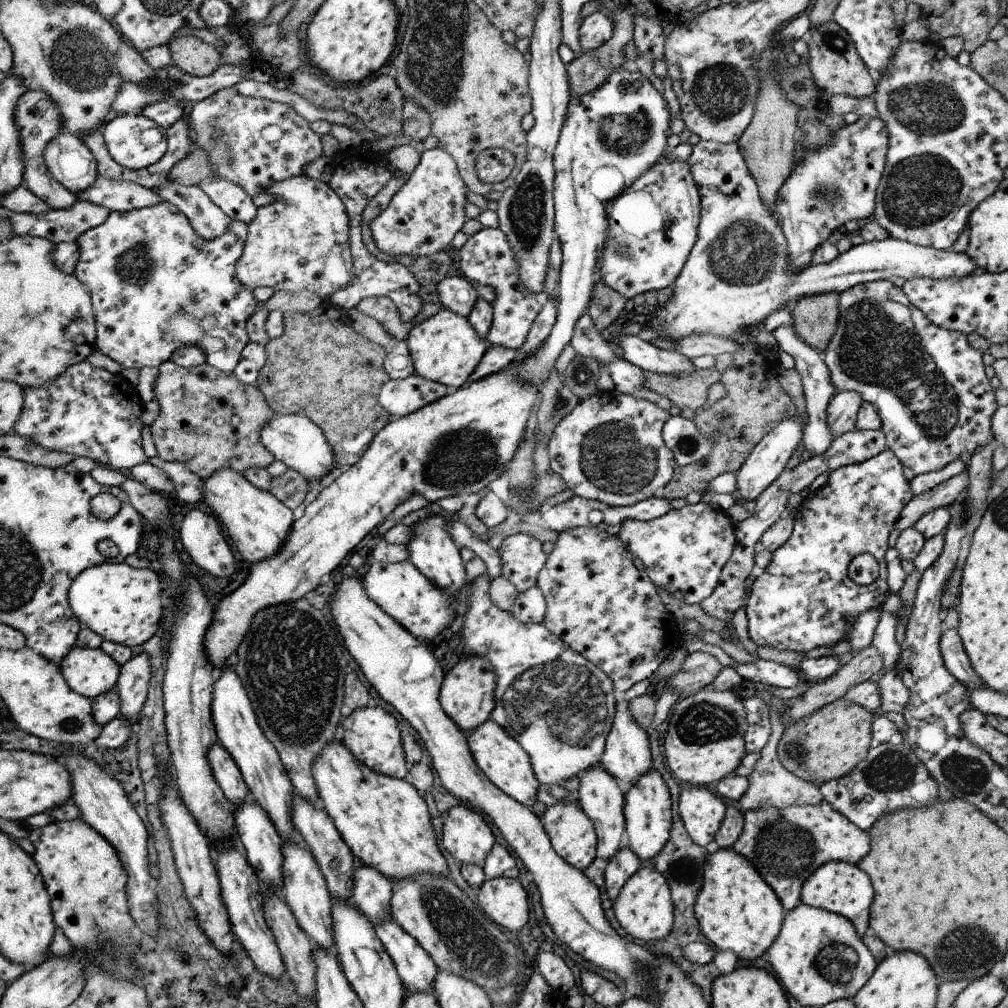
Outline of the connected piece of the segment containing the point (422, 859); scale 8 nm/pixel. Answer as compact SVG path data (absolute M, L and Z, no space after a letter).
M342 740L325 747L317 760L313 765L313 776L319 788L321 806L334 821L340 836L351 848L357 862L375 868L391 882L415 875L448 876L448 865L436 843L428 804L415 786L406 782L405 778L386 777L374 772L364 763L357 761Z

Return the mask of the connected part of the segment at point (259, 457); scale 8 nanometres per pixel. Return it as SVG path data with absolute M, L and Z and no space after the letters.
M168 360L162 362L158 369L159 375L155 382L154 394L155 399L159 402L159 414L149 426L151 435L153 436L153 445L150 452L158 463L163 464L166 467L172 461L184 463L194 474L197 474L199 478L204 481L205 478L208 478L214 471L219 471L224 467L230 467L231 469L243 473L246 470L250 470L252 467L266 469L272 464L272 462L274 462L275 456L264 446L260 435L264 425L270 423L271 419L273 416L276 416L276 414L272 411L272 408L268 405L268 402L264 399L264 395L262 395L262 392L258 389L256 384L244 384L234 372L221 371L206 362L195 367L181 367L180 365L177 365L175 361Z

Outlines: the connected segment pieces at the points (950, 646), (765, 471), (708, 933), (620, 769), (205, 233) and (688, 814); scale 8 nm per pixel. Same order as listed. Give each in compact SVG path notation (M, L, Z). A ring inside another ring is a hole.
M944 628L940 646L944 664L952 673L952 676L955 676L965 687L970 689L979 689L986 686L979 674L972 668L957 630Z
M797 414L791 419L779 422L755 447L750 456L742 463L737 470L736 490L733 494L734 499L742 501L754 501L760 496L761 492L768 485L771 485L780 476L780 473L786 469L788 459L795 452L800 440L803 440L804 423Z
M733 847L707 852L701 874L703 881L694 903L694 912L707 941L720 951L732 950L742 960L762 956L778 936L786 913L772 887Z
M617 694L616 698L613 723L605 740L605 749L604 754L601 756L601 763L604 769L617 778L623 789L630 787L641 774L644 774L653 766L647 732L631 715L629 702L619 694Z
M168 180L152 189L164 201L176 205L183 212L194 229L205 239L222 236L234 220L200 188L200 185L183 185L178 181Z
M683 785L678 804L690 838L701 847L710 844L726 814L724 800L706 788Z

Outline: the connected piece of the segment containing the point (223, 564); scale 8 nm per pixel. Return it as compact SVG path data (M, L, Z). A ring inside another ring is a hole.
M194 509L182 517L179 533L180 548L186 548L190 558L208 574L228 578L236 570L234 554L216 518Z

